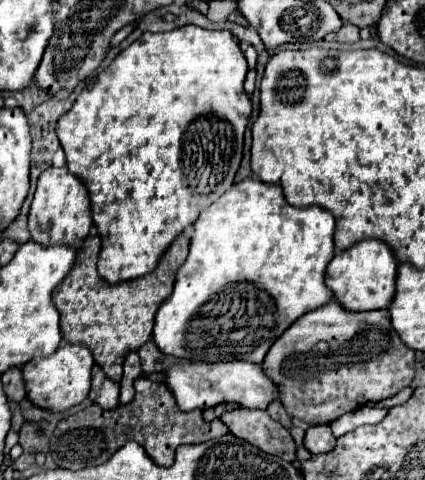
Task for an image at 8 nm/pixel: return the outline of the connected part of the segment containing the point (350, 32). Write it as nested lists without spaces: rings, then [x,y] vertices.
[[[343,24],[341,30],[325,36],[325,40],[329,40],[329,42],[345,42],[345,44],[359,42],[359,28],[353,26],[353,24]]]

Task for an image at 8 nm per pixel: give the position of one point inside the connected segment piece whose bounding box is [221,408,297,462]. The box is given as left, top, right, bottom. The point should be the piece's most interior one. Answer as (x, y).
(256, 426)

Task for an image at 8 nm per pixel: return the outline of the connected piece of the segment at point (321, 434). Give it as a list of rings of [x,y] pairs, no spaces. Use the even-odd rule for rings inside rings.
[[[311,426],[309,432],[305,432],[303,444],[311,454],[323,454],[333,450],[335,436],[329,426]]]

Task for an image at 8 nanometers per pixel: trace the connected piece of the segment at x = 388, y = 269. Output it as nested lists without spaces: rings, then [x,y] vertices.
[[[361,240],[349,250],[337,252],[325,272],[325,284],[333,292],[335,300],[351,312],[387,308],[395,296],[395,278],[397,278],[397,260],[391,248],[379,240]]]

